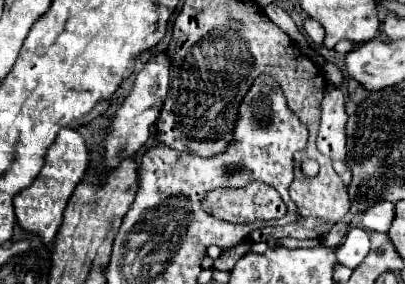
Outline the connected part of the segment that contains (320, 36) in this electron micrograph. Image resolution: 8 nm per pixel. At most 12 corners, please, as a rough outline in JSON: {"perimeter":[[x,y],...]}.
{"perimeter":[[303,21],[303,31],[311,43],[321,45],[325,39],[323,27],[319,21]]}

